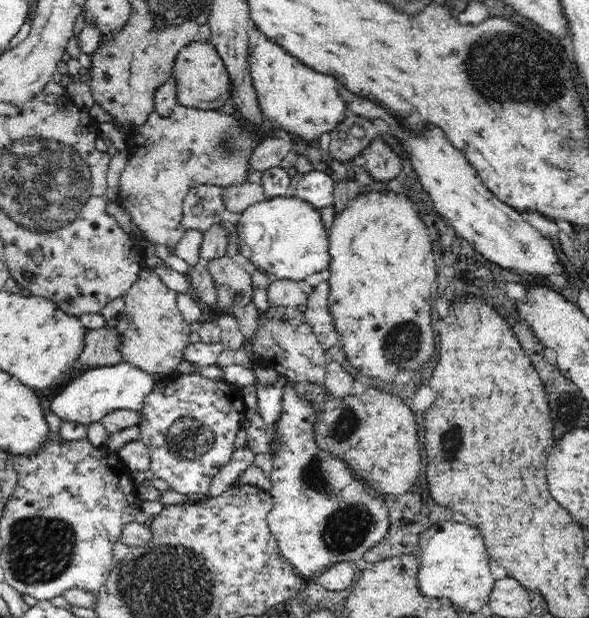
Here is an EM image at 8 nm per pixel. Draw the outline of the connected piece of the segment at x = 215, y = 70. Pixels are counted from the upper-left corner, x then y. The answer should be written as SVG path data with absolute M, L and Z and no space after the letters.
M210 40L192 42L177 53L173 78L177 85L177 103L201 110L226 110L226 103L230 101L230 80Z

